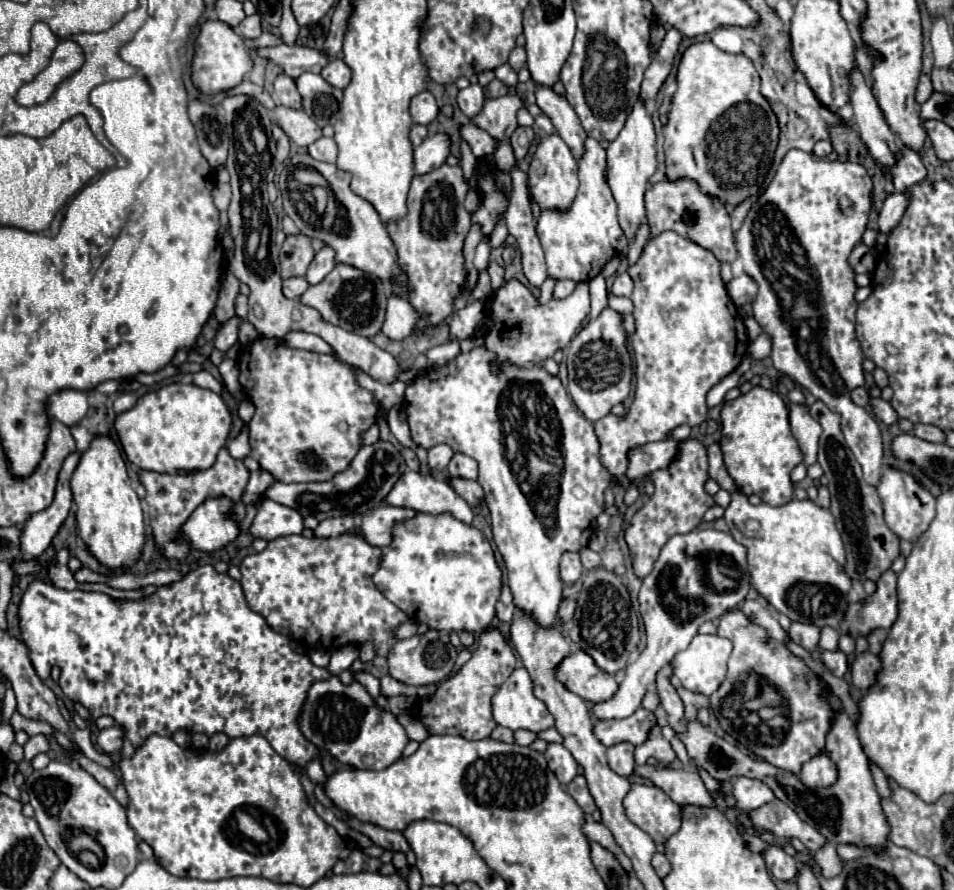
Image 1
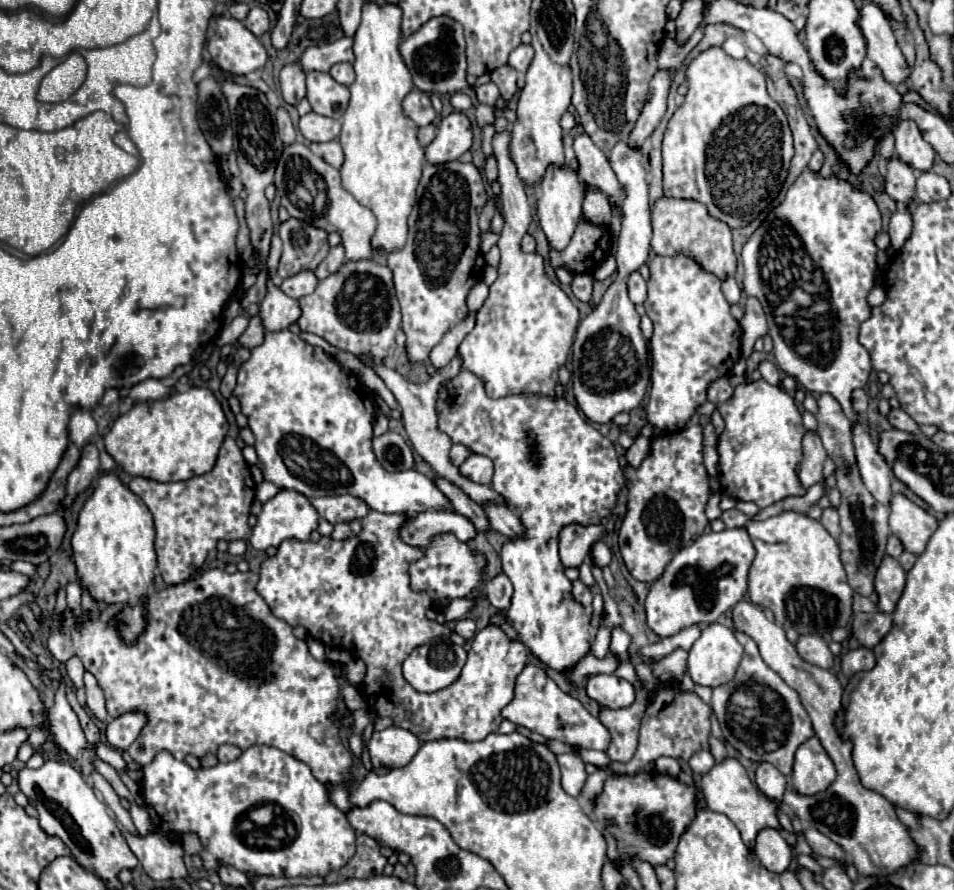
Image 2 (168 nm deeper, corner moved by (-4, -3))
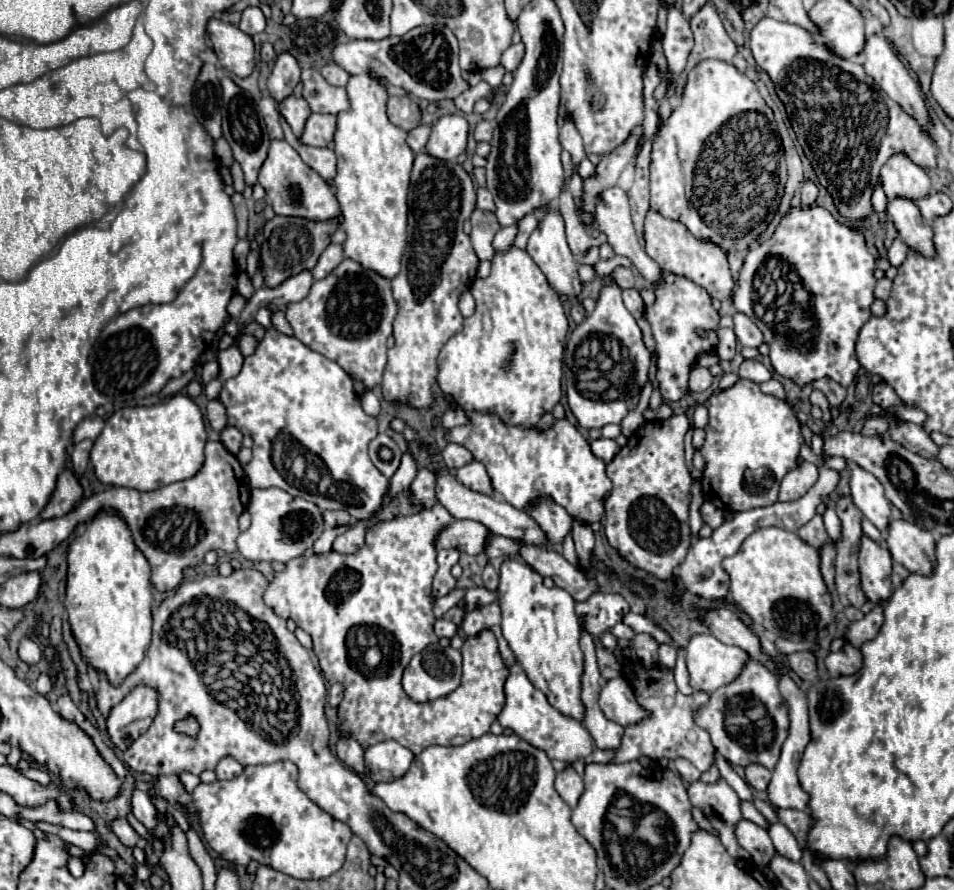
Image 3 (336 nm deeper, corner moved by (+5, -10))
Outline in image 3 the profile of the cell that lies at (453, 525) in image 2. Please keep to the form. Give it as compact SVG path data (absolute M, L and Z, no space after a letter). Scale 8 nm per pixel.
M457 519L449 523L443 531L439 531L435 545L439 549L457 549L465 551L467 555L477 555L483 551L489 531L485 525L471 521L471 519Z

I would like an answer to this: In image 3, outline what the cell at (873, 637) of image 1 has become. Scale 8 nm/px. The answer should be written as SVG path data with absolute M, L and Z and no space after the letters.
M875 605L871 613L867 613L863 619L853 621L845 633L845 639L853 647L861 647L865 641L871 641L883 625L883 605Z

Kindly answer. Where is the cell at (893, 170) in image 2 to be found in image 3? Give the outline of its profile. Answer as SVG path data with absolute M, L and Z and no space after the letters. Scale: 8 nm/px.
M903 197L889 199L887 213L895 223L901 239L907 243L907 247L919 249L923 255L933 255L931 227L919 215L919 209L911 199L903 199Z

